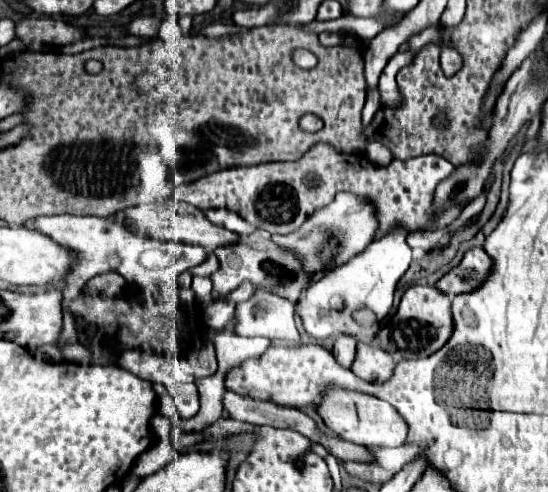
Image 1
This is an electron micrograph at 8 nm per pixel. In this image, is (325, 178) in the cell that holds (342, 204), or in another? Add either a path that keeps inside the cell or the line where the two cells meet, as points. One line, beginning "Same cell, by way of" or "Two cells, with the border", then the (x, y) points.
Two cells, with the border (314, 211), (316, 211), (316, 208), (321, 208), (331, 203), (339, 191), (355, 192), (357, 195), (362, 196), (362, 198), (369, 199)

